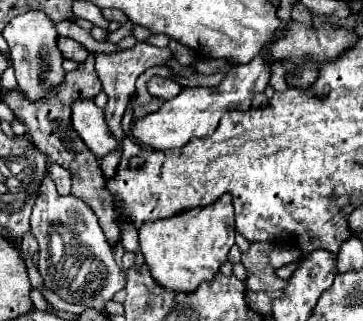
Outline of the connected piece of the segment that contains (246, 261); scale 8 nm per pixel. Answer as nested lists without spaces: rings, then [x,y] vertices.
[[[253,242],[247,252],[241,254],[241,264],[247,270],[247,288],[253,292],[273,292],[285,288],[285,280],[275,276],[269,264],[269,252],[273,242]]]

